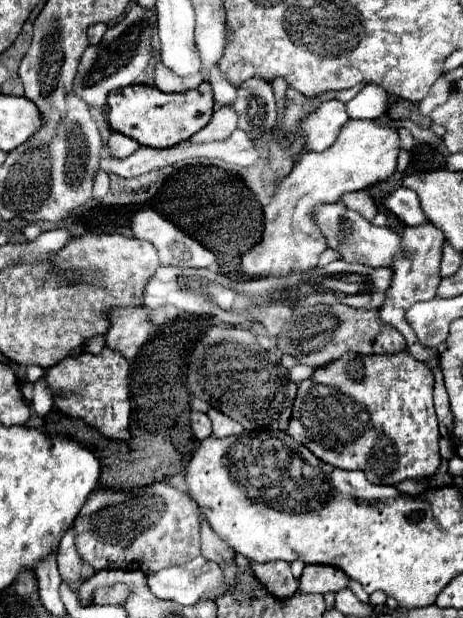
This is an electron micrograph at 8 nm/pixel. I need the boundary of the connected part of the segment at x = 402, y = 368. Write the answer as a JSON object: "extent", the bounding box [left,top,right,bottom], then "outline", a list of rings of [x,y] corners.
{"extent":[288,351,440,485],"outline":[[[398,351],[394,355],[354,353],[354,357],[352,353],[344,353],[330,365],[316,369],[312,379],[306,379],[306,405],[294,405],[288,433],[298,443],[306,445],[318,459],[340,469],[360,469],[372,483],[396,485],[404,479],[422,479],[432,475],[440,465],[440,433],[432,387],[432,371],[424,363],[416,361],[408,351]]]}

